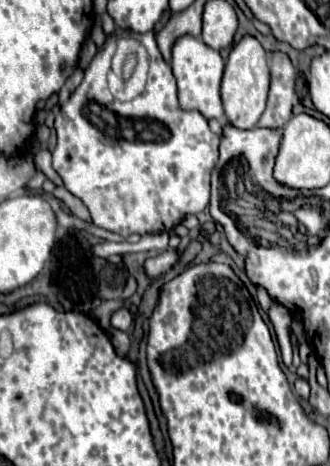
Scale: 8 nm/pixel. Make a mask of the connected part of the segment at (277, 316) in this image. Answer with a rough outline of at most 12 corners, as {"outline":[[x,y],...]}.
{"outline":[[272,303],[270,317],[276,331],[282,361],[290,371],[292,345],[288,323],[288,309]]}

